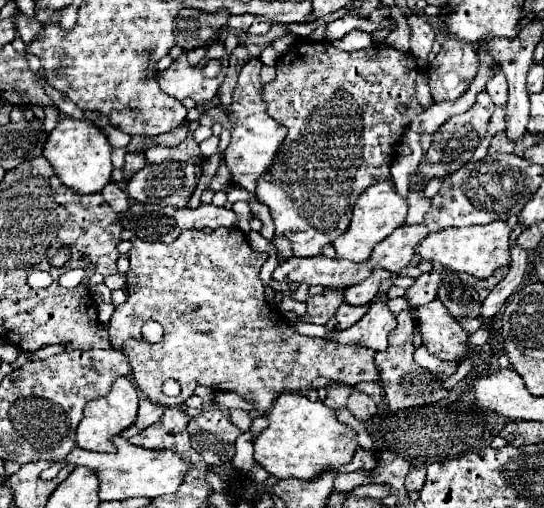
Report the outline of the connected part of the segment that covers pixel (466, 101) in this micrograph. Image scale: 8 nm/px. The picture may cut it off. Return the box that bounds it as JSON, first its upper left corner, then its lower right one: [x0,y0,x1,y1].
[410,44,494,134]

